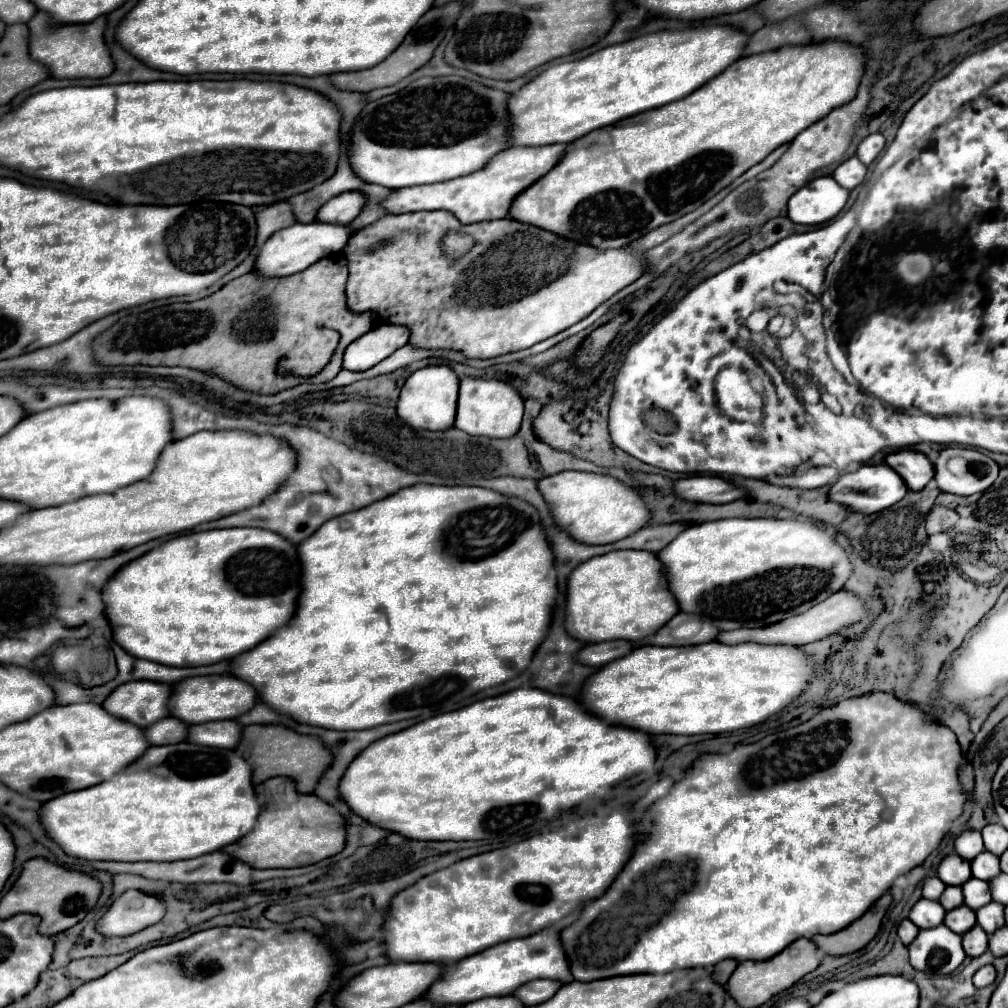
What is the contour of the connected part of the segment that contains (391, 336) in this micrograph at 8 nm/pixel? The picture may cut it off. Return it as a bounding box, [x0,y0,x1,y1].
[344,324,410,372]

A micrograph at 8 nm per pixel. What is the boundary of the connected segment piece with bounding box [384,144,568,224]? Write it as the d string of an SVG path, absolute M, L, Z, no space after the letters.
M568 144L512 146L496 154L490 160L488 168L482 168L480 172L474 172L472 176L462 176L456 180L440 182L440 184L424 184L416 188L394 190L384 202L384 208L390 214L392 212L404 214L404 212L414 212L414 210L448 210L456 214L456 218L462 220L462 224L506 218L516 196L524 192L528 184L534 184L536 180L540 180L540 176L546 176L564 158L566 146Z

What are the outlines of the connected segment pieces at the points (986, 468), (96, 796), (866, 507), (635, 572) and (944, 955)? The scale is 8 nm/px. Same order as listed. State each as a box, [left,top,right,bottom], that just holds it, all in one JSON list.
[[934,448,998,496],[40,742,262,862],[830,464,908,514],[566,552,678,642],[908,924,966,976]]

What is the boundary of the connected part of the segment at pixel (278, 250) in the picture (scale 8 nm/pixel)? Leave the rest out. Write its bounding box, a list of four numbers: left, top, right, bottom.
[254,222,354,276]

